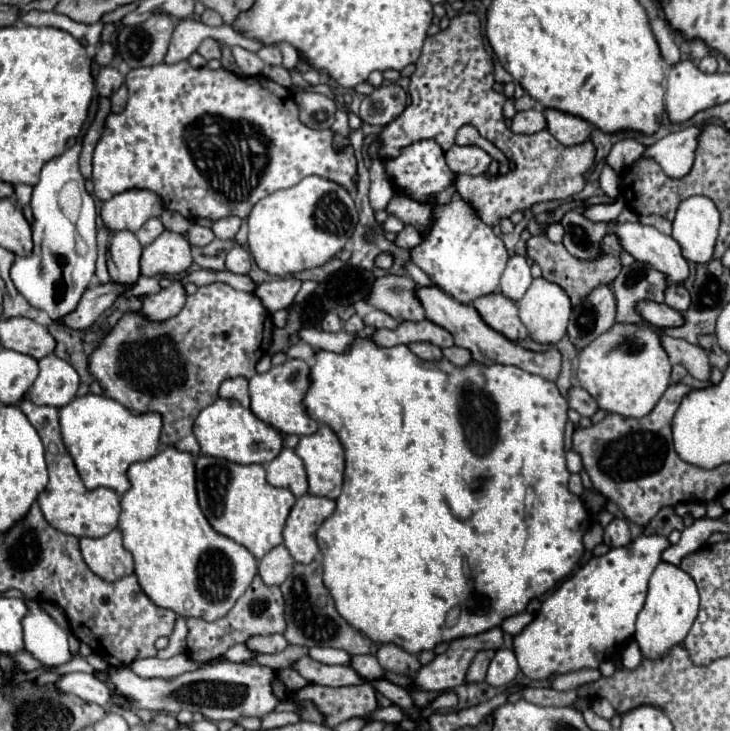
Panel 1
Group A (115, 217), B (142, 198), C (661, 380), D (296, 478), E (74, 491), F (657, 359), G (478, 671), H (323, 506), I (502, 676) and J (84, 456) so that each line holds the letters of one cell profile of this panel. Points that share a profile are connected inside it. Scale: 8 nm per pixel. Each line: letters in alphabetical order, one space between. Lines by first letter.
A B
C F
D
E
G
H
I
J

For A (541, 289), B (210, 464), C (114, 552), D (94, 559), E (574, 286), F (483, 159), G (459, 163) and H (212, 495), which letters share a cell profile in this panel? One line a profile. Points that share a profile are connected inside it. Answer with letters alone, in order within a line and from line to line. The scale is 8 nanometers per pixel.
A
B H
C D
E
F G

